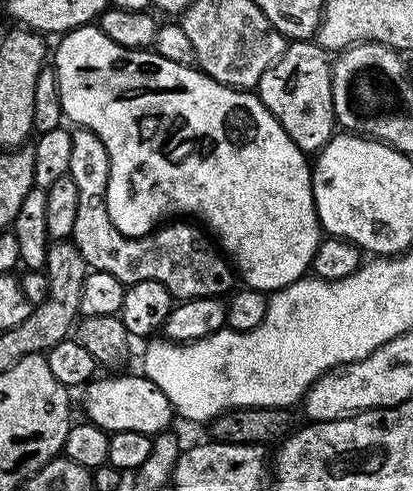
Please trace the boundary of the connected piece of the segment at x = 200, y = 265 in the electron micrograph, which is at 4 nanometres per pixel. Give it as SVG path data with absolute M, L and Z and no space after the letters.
M71 128L70 138L72 139L72 156L68 158L68 175L72 183L76 183L77 192L76 227L72 227L72 240L86 266L93 272L107 273L115 279L120 279L120 283L124 286L135 285L141 281L164 283L164 287L168 287L170 296L178 301L222 297L235 288L236 273L231 262L223 256L219 246L197 224L194 226L166 223L147 237L125 237L120 231L116 231L106 210L106 184L110 182L108 147L104 147L100 135L96 135L91 129Z

